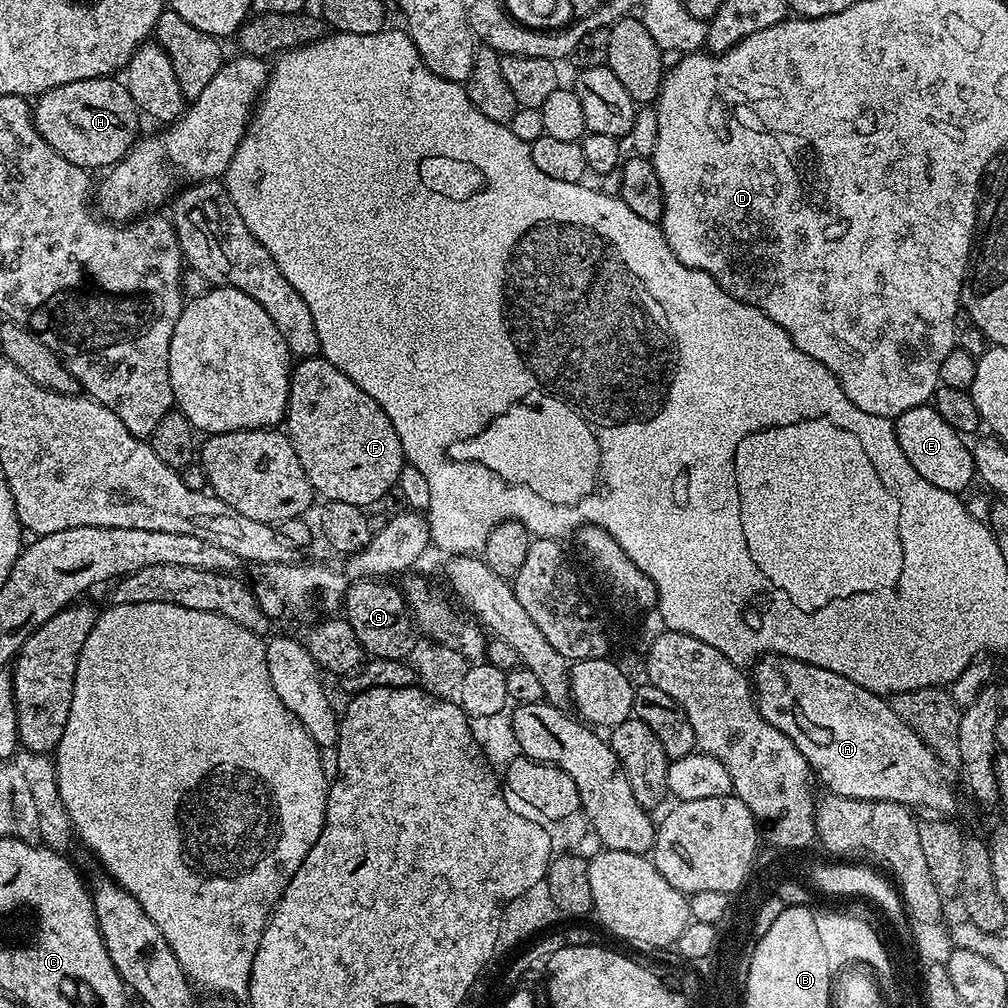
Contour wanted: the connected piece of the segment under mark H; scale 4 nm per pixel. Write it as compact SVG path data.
M112 76L86 78L78 82L66 82L62 86L54 86L35 97L32 104L32 120L36 124L38 134L46 138L48 145L62 158L66 158L66 162L89 170L111 169L112 165L127 156L128 151L138 139L136 131L140 128L139 119L141 120L141 117L138 115L134 98L130 98L130 94L121 81L119 84Z

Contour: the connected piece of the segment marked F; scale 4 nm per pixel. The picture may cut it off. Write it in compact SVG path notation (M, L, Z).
M323 355L306 356L295 361L290 390L288 391L287 424L288 441L294 446L294 454L298 454L298 462L302 462L302 470L306 470L306 478L310 478L310 486L317 497L334 502L350 502L354 506L367 509L368 504L379 505L384 499L386 490L396 487L398 478L402 474L402 466L406 461L402 442L398 442L398 430L394 430L394 422L390 422L390 418L386 418L386 410L382 410L382 406L378 406L378 402L374 402L374 398L370 398L370 394L366 394L366 390L362 390L357 384L350 382L350 378L346 378L346 374L342 374L342 370L338 366L334 366L330 361L325 360Z

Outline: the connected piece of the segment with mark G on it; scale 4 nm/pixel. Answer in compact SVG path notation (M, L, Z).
M380 578L351 581L348 592L344 595L342 616L360 639L360 644L366 649L369 657L404 660L416 644L417 637L412 636L414 625L408 603L404 601L403 591L397 585L395 588L388 583L392 582L385 582Z

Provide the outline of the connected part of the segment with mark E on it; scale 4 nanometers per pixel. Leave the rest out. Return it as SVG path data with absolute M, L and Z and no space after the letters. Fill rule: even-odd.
M931 403L906 410L906 414L896 417L894 423L898 446L902 446L902 454L906 454L910 466L914 466L926 482L938 486L938 490L963 493L963 488L976 476L972 450L967 443L964 445L965 437L954 431Z

